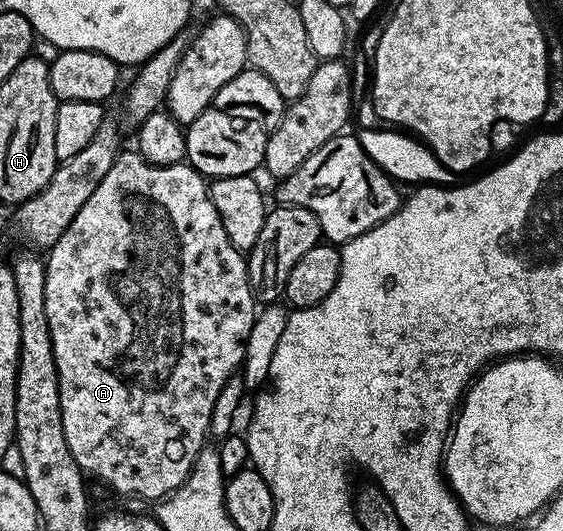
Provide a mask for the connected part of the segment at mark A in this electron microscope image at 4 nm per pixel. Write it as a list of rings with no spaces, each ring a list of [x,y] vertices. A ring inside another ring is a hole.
[[[123,149],[117,160],[108,168],[108,176],[100,180],[96,192],[88,196],[84,208],[76,212],[76,218],[64,236],[49,247],[45,255],[46,279],[44,280],[44,312],[48,316],[48,328],[52,336],[52,352],[58,373],[60,392],[60,416],[64,424],[64,440],[81,468],[83,475],[99,478],[118,494],[131,494],[134,498],[161,500],[173,494],[184,484],[193,470],[198,453],[207,445],[209,422],[216,398],[225,382],[241,367],[246,354],[246,337],[252,332],[256,299],[250,290],[250,272],[243,251],[236,249],[221,224],[220,214],[210,199],[207,179],[185,161],[171,166],[154,166],[138,153],[137,149]]]

